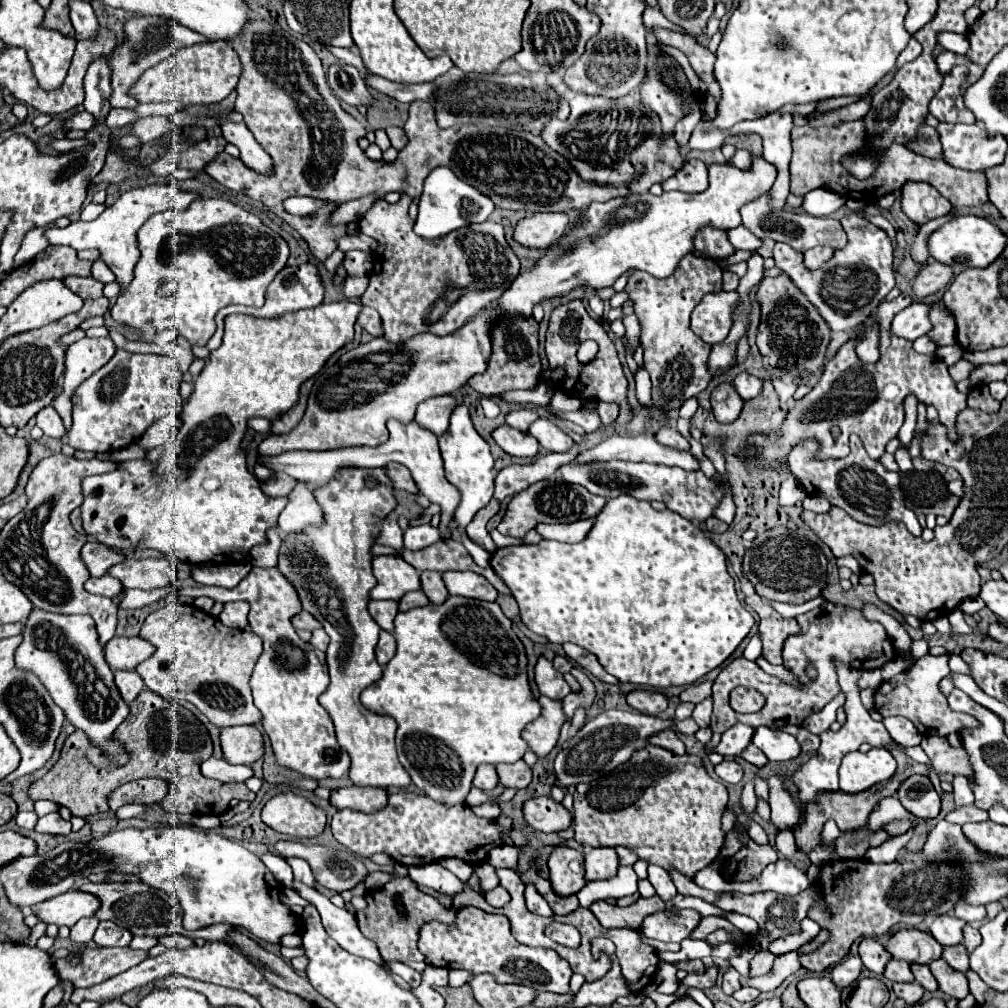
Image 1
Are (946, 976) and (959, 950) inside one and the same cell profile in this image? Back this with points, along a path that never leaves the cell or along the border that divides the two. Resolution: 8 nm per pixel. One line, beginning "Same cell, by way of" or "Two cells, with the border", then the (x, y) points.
Two cells, with the border (942, 958), (949, 966), (951, 966), (951, 968), (954, 968), (955, 970), (958, 970), (962, 973), (966, 973)

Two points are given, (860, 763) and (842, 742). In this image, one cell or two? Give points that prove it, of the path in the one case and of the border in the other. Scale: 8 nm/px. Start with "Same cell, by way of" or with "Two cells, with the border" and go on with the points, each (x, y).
Two cells, with the border (840, 789), (838, 771), (841, 762), (849, 752), (858, 751)

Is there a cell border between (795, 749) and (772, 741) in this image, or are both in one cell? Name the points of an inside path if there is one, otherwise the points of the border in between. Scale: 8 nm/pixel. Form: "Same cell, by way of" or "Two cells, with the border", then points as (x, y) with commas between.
Same cell, by way of (783, 747)

